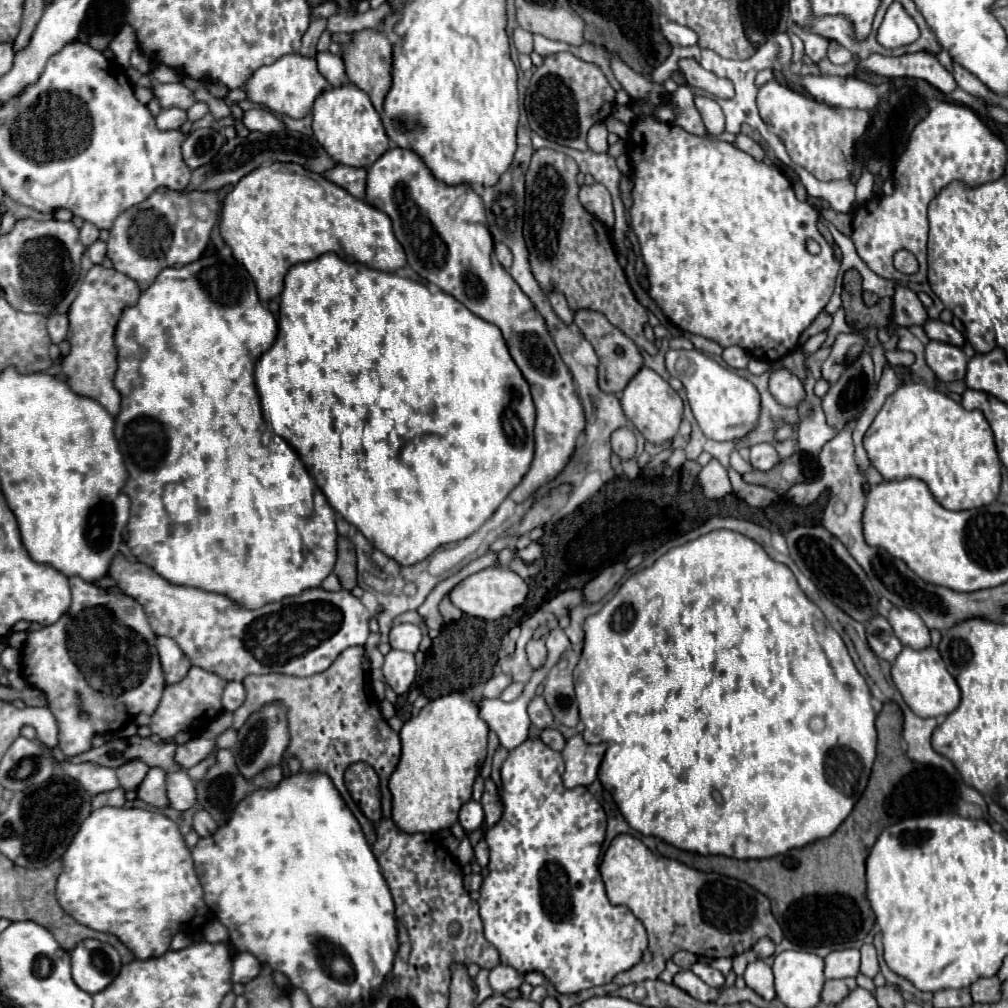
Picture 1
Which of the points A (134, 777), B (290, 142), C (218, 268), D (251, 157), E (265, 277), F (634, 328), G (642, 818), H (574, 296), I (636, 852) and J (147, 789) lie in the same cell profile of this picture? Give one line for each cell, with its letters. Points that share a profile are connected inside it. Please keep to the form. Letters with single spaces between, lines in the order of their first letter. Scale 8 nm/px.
A
B D
C
E
F H
G
I
J

